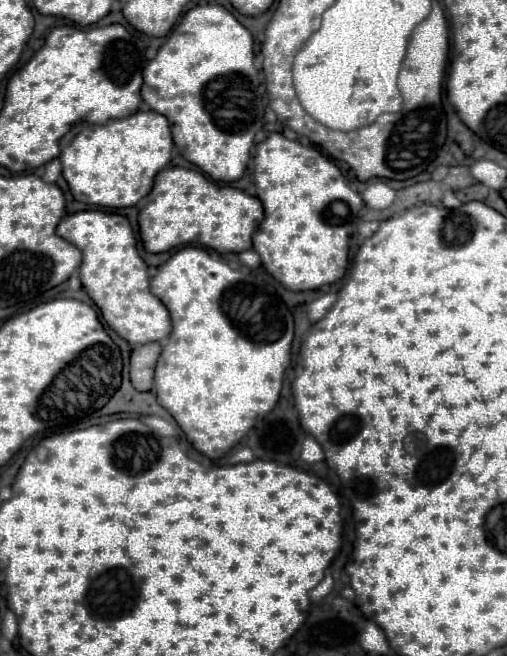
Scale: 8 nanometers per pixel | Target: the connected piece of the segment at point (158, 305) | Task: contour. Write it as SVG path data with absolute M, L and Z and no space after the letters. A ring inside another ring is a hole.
M99 209L79 211L61 219L61 223L57 225L57 235L81 249L81 283L87 295L99 307L107 325L119 337L123 337L131 345L167 339L167 331L171 333L169 313L165 305L149 291L147 265L135 249L131 225L123 215Z

